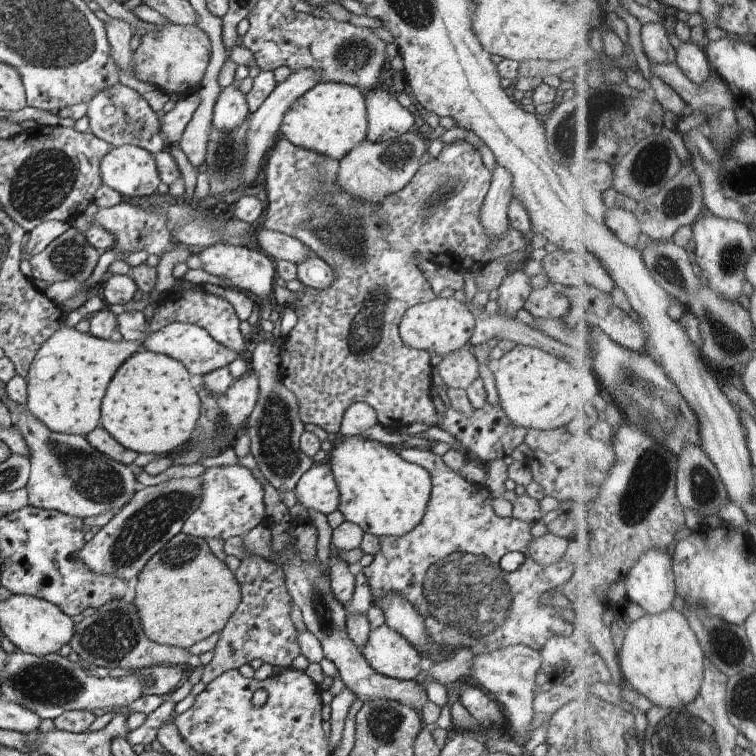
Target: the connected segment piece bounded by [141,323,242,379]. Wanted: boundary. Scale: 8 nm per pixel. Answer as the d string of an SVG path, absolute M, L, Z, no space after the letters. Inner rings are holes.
M170 323L168 326L164 326L162 330L148 336L141 348L179 360L195 379L200 379L214 370L228 367L234 360L242 356L242 353L216 342L204 328L190 323Z

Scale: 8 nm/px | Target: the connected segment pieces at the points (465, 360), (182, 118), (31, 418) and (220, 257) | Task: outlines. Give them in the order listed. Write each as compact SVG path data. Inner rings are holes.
M469 346L443 355L438 365L443 384L448 388L467 388L480 376L480 366Z
M197 92L181 96L175 102L174 108L170 112L166 112L163 118L160 118L160 132L166 136L169 146L178 144L188 122L192 120L199 102L200 95Z
M7 399L4 406L10 412L14 428L18 428L18 432L24 436L24 442L28 444L28 450L30 450L31 471L25 486L28 490L30 506L58 510L58 512L84 519L87 516L104 514L104 512L114 512L116 514L127 502L130 502L136 491L134 486L136 486L137 481L134 473L132 473L133 467L120 464L109 456L98 452L84 435L52 432L24 405L16 404L16 402Z
M218 243L205 247L198 255L204 272L208 272L216 278L222 278L226 281L226 285L234 289L246 290L247 293L252 292L264 301L272 299L274 279L277 277L277 272L272 260L266 257L262 250L259 252L240 244Z

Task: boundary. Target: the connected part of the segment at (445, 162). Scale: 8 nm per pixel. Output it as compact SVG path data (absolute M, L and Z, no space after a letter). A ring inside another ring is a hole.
M280 136L272 148L268 152L265 166L263 167L265 174L265 190L266 190L266 216L264 220L264 227L270 230L276 230L278 232L287 234L288 236L300 240L302 244L306 244L314 254L318 255L334 272L334 282L324 288L324 290L318 290L318 288L312 288L312 286L304 286L302 290L292 292L296 294L296 300L292 307L297 314L297 323L285 336L281 348L281 362L279 367L279 376L282 384L298 400L298 412L300 413L300 420L304 424L312 423L316 426L320 426L330 436L333 434L340 434L341 422L343 414L346 409L358 401L366 402L374 408L377 412L378 423L393 431L398 431L406 428L412 422L422 422L426 426L436 425L436 408L434 407L434 401L432 400L431 387L432 381L432 364L430 364L430 358L432 354L427 350L410 348L404 344L402 337L399 333L399 324L402 320L402 316L408 308L416 306L418 303L424 303L425 301L431 301L437 296L430 286L430 283L425 278L425 274L422 273L418 264L418 256L414 256L414 250L418 248L418 238L414 236L414 232L420 230L420 236L424 238L424 212L430 216L428 218L428 242L430 242L430 250L428 250L428 256L430 256L430 262L438 262L438 264L444 264L444 266L452 266L456 270L476 270L482 268L492 260L508 256L516 251L529 252L529 239L528 236L518 232L514 226L508 226L508 232L504 238L496 238L496 236L486 236L484 234L484 226L482 226L482 220L480 220L480 212L482 212L482 204L484 204L484 198L489 191L491 185L491 172L482 163L482 157L477 151L477 148L468 143L466 139L456 140L450 144L445 144L437 158L432 159L430 162L423 164L418 172L412 177L412 180L406 184L405 188L399 190L387 198L384 198L380 204L372 204L372 202L362 202L358 196L352 196L344 190L340 190L338 186L338 169L339 161L330 158L330 156L324 156L320 152L314 152L314 150L306 150L306 148L300 148L295 144L292 144L286 137Z

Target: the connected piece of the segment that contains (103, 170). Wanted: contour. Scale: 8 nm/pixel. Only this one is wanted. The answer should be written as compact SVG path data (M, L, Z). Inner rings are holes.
M131 144L113 147L100 160L99 172L103 184L127 200L148 198L157 192L161 183L154 155Z

